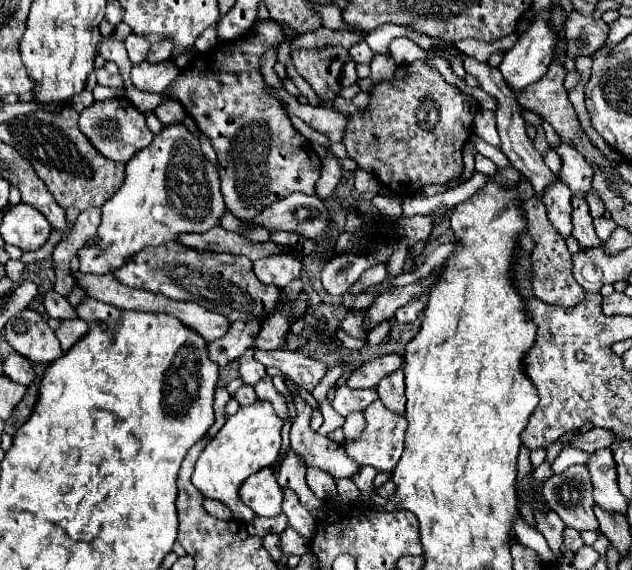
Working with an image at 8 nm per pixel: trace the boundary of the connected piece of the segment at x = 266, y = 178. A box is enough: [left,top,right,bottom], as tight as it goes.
[166,20,320,220]

